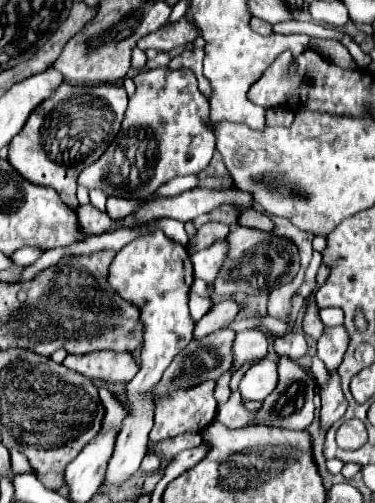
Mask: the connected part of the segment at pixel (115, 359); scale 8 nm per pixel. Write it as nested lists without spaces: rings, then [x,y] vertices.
[[[94,351],[82,357],[68,355],[64,365],[88,379],[102,379],[106,383],[128,383],[138,373],[130,351]]]

